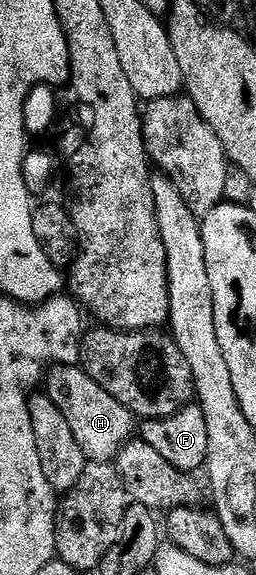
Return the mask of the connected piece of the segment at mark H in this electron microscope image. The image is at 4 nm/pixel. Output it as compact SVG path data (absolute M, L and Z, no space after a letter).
M51 365L44 375L44 393L50 397L52 404L56 404L56 408L60 408L60 412L64 412L64 420L68 420L72 427L80 452L84 452L87 462L113 463L126 443L135 437L134 413L120 404L116 396L108 396L108 392L104 392L104 388L100 388L100 384L96 384L81 365Z

